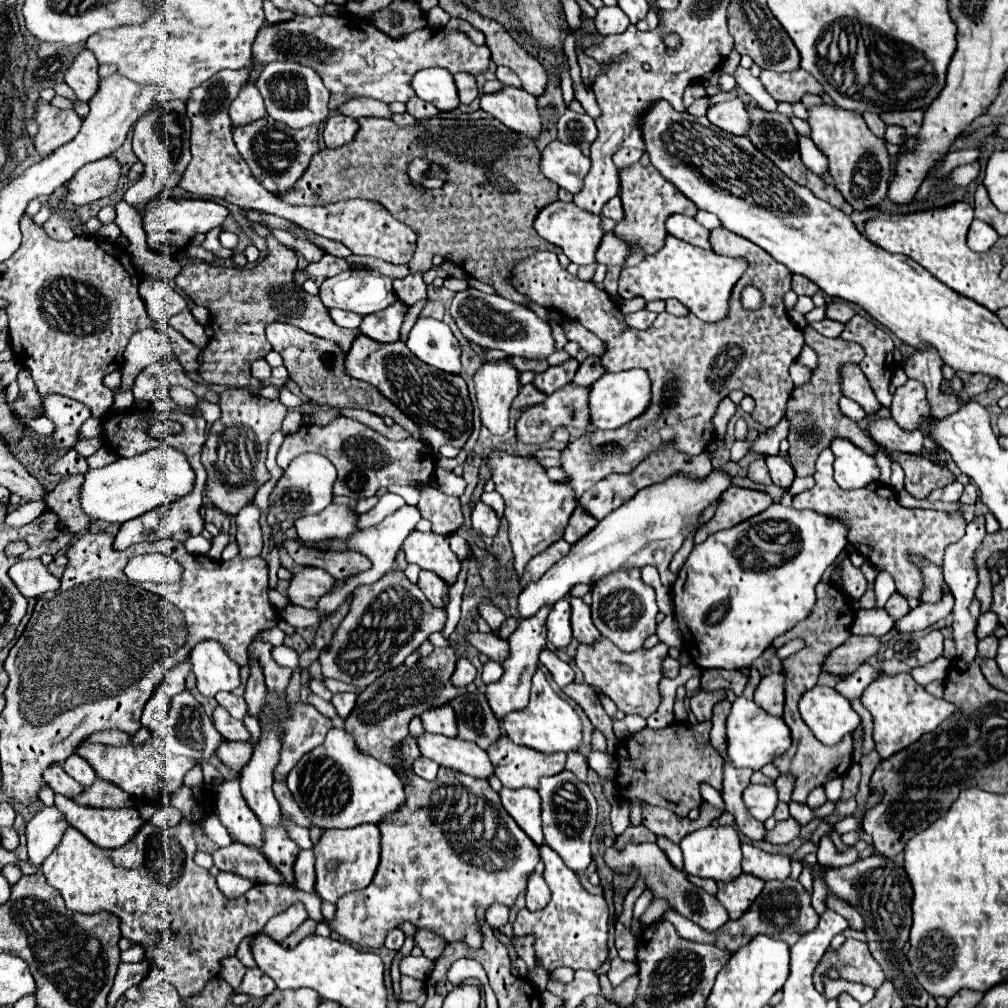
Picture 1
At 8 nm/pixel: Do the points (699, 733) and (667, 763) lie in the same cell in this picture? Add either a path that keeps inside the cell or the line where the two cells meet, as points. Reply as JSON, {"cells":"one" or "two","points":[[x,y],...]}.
{"cells":"one","points":[[693,759]]}

